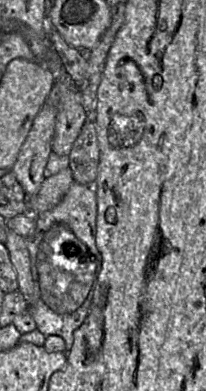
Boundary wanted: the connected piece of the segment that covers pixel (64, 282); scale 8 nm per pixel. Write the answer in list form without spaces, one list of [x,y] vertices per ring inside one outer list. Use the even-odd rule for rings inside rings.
[[[95,181],[88,184],[73,182],[58,205],[43,213],[32,214],[36,216],[36,231],[30,237],[26,237],[25,242],[34,281],[33,303],[30,304],[29,313],[36,322],[37,329],[22,334],[23,342],[43,347],[47,336],[57,335],[64,339],[66,351],[69,351],[74,342],[75,330],[89,314],[101,265],[100,253],[96,246],[96,189]]]

